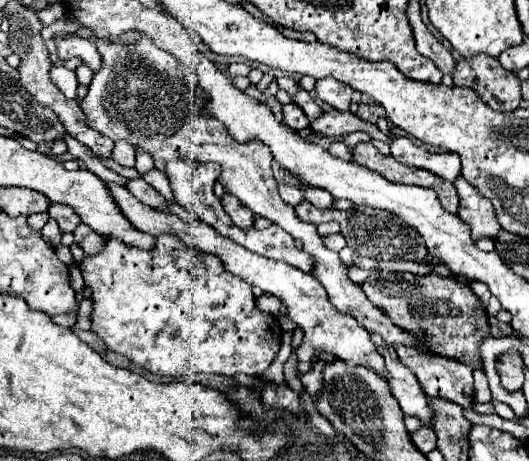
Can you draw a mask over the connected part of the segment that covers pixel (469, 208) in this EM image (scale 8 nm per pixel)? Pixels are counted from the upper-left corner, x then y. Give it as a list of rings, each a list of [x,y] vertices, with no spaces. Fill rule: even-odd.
[[[464,178],[454,182],[458,196],[460,196],[460,212],[458,216],[470,226],[472,240],[480,238],[494,238],[502,230],[496,222],[496,210],[488,198],[484,198],[474,186],[470,186]]]

